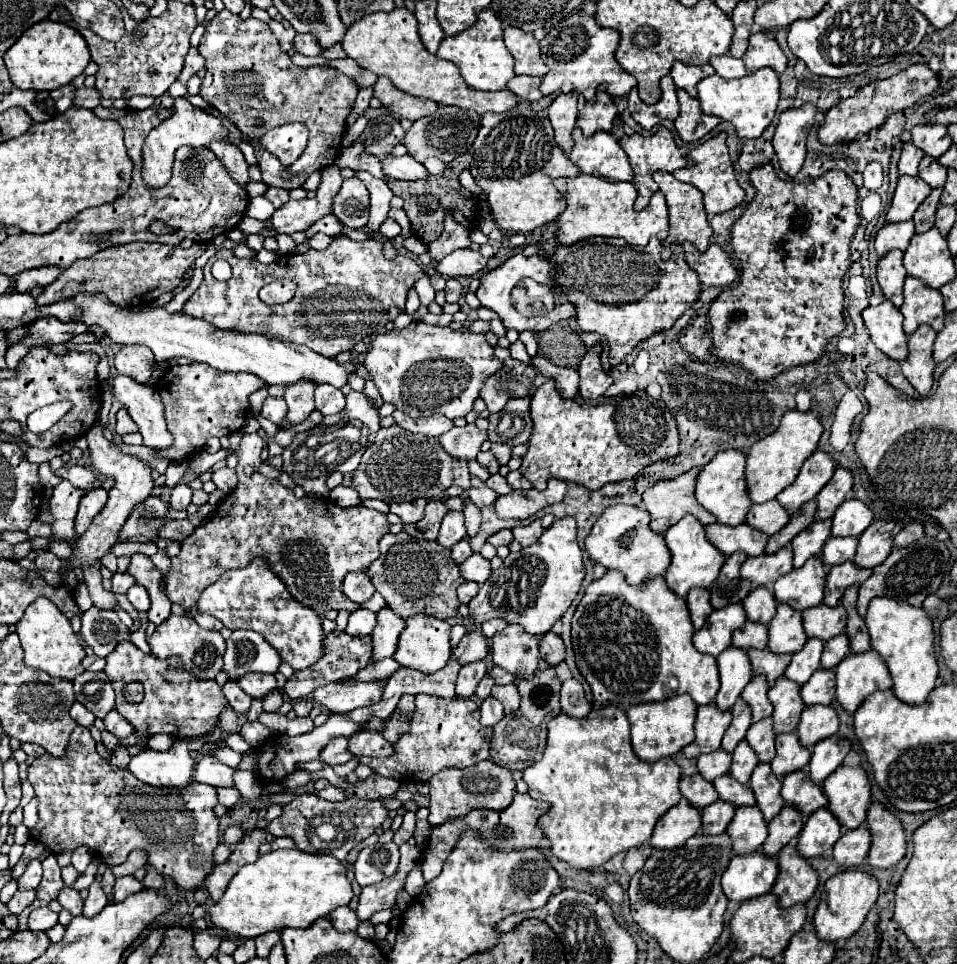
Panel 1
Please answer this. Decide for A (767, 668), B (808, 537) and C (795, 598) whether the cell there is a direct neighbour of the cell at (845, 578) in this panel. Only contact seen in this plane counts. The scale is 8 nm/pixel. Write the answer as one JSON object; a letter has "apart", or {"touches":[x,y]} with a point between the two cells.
{"A":"apart","B":"apart","C":{"touches":[825,585]}}

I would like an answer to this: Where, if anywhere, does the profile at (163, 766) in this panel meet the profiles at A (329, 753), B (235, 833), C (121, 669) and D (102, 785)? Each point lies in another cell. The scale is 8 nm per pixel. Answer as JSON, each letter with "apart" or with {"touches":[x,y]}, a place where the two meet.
{"A":"apart","B":"apart","C":{"touches":[187,738]},"D":{"touches":[156,786]}}

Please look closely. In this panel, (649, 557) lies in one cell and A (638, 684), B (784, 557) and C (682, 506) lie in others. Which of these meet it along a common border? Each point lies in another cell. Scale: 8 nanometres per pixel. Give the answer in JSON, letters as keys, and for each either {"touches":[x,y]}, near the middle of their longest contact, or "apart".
{"A":{"touches":[631,583]},"B":"apart","C":{"touches":[650,520]}}

